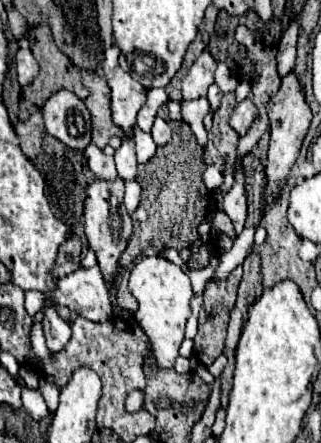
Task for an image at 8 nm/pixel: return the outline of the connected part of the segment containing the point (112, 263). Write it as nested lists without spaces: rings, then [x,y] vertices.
[[[93,180],[91,184],[87,184],[85,188],[85,234],[87,234],[87,242],[89,248],[95,250],[97,254],[97,262],[103,270],[103,276],[107,278],[107,284],[113,284],[115,274],[117,274],[117,262],[121,252],[127,248],[127,242],[131,238],[133,232],[133,222],[129,212],[123,206],[123,192],[125,192],[125,182],[123,180]]]

